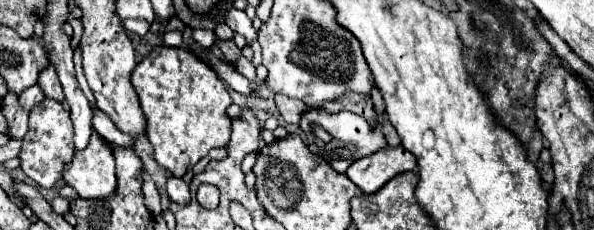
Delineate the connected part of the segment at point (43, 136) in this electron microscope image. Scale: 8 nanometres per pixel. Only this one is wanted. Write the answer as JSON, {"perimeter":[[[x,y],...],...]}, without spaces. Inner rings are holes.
{"perimeter":[[[45,98],[29,112],[29,132],[25,134],[19,152],[21,170],[41,188],[53,188],[63,178],[63,170],[71,162],[73,154],[73,126],[67,110],[59,102]]]}

